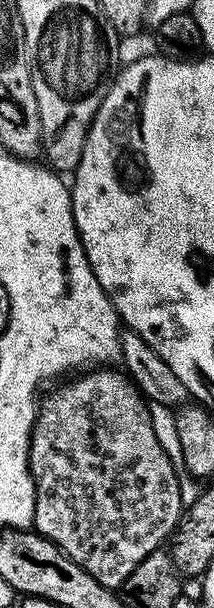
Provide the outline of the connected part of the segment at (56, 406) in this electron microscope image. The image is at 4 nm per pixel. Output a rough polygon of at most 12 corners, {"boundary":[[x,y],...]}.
{"boundary":[[124,371],[40,397],[33,528],[117,590],[181,484]]}

